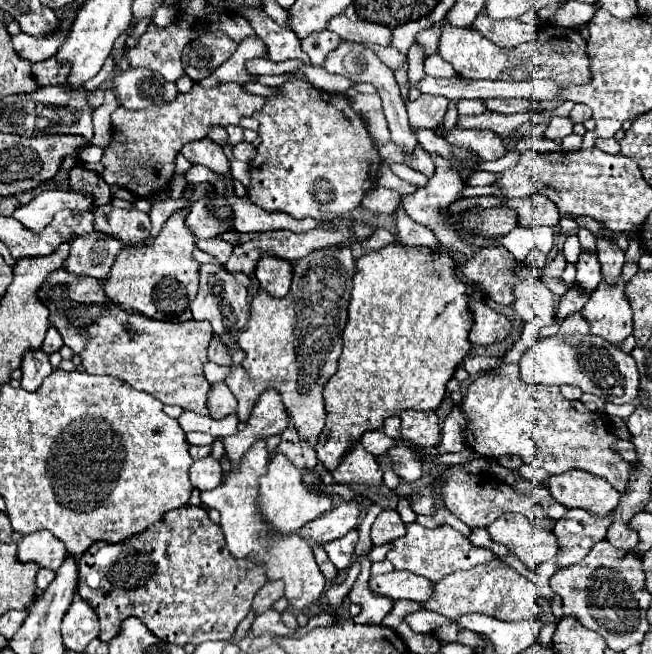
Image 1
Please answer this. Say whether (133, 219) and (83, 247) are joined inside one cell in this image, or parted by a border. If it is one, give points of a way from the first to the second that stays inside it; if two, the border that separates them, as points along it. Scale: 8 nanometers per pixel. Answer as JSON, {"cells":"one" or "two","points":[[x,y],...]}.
{"cells":"two","points":[[95,231],[95,233],[99,234],[100,236],[112,237],[115,241],[120,241],[123,247]]}

